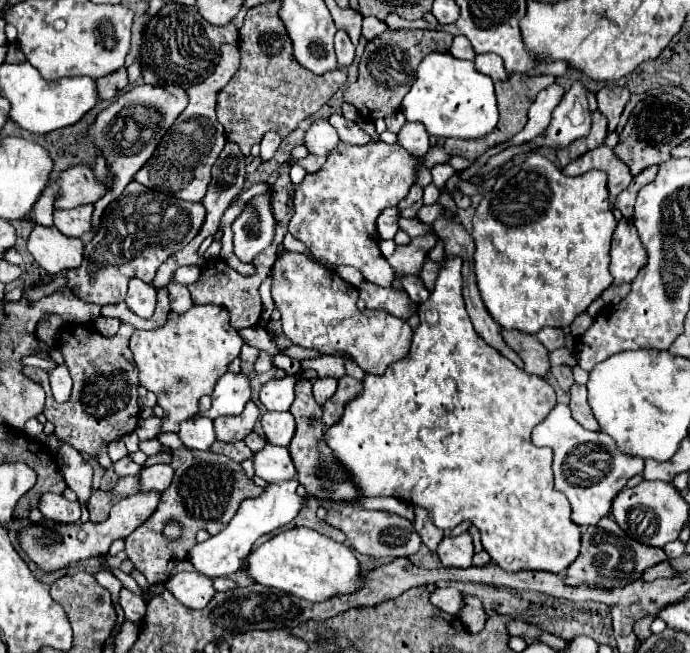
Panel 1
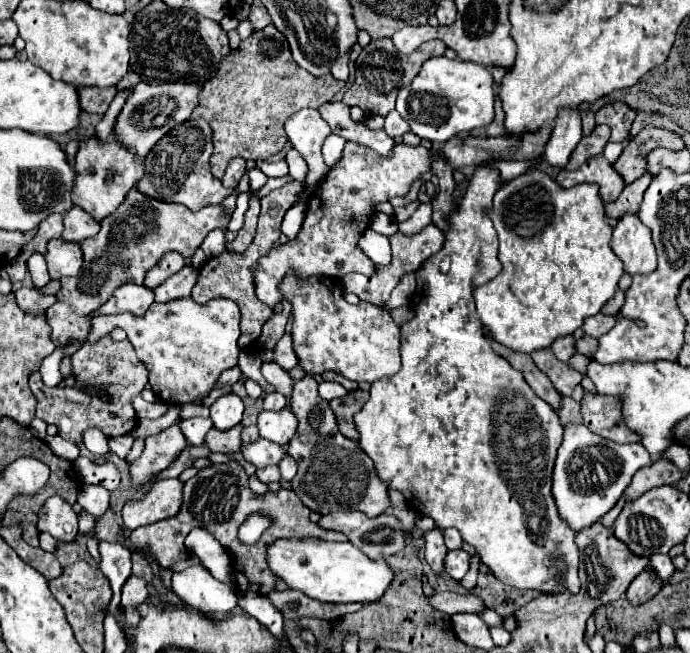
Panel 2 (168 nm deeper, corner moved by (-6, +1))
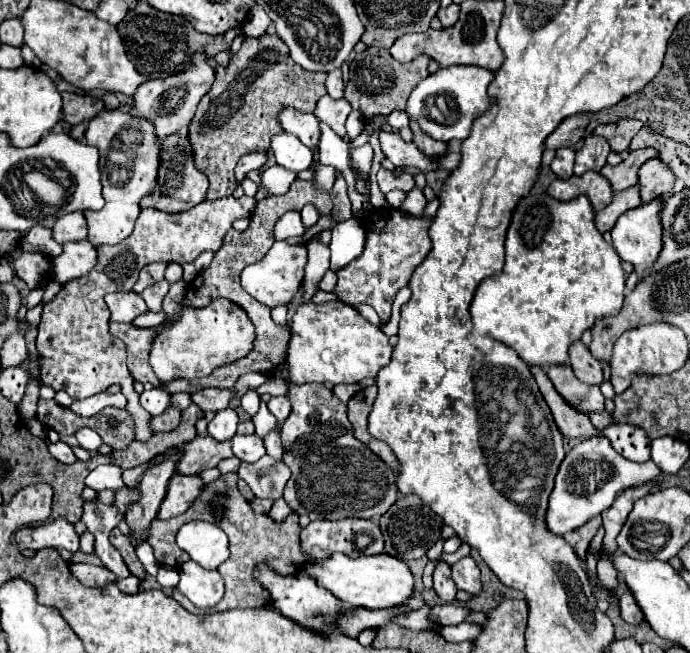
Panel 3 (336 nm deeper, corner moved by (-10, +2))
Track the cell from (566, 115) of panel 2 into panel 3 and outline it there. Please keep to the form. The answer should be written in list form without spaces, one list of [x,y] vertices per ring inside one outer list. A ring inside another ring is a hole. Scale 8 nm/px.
[[[559,148],[555,160],[551,162],[551,170],[559,178],[567,180],[573,176],[573,162],[575,162],[575,148]]]

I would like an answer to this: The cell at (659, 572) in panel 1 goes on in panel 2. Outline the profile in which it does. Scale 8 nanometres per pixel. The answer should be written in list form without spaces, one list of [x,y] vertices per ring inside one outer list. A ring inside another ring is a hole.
[[[645,569],[631,581],[631,585],[627,589],[627,601],[631,605],[643,605],[649,599],[653,599],[659,591],[661,591],[661,583],[657,579],[653,579],[653,573],[649,569]]]

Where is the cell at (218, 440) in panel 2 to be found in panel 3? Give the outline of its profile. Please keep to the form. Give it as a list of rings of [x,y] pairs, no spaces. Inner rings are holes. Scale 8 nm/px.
[[[197,436],[195,440],[183,446],[183,456],[177,464],[177,472],[181,474],[199,474],[205,468],[217,466],[219,460],[233,456],[231,440],[215,440],[211,436]]]

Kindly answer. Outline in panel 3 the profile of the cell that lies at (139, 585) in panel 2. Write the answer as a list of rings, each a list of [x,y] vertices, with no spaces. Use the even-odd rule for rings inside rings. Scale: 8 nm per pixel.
[[[131,574],[129,578],[119,580],[117,586],[119,586],[119,590],[121,590],[123,594],[137,594],[137,592],[139,592],[139,578]]]

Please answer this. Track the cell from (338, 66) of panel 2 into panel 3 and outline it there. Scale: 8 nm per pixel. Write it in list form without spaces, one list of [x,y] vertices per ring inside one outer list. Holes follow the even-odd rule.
[[[335,68],[333,72],[329,72],[327,74],[327,82],[325,82],[325,86],[327,86],[327,92],[329,92],[329,96],[331,98],[341,98],[343,96],[343,76],[341,76],[341,68]]]

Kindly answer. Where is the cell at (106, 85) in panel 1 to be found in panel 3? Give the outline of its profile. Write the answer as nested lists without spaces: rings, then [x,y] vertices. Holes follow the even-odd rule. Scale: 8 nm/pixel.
[[[63,92],[63,120],[69,124],[87,124],[91,118],[101,114],[105,104],[101,98]]]

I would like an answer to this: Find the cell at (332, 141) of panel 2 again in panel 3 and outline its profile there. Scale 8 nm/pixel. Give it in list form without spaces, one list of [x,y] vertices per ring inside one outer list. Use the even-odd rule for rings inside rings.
[[[321,124],[319,160],[341,172],[347,168],[347,158],[349,158],[349,144],[341,136],[331,132],[331,128],[327,124]]]

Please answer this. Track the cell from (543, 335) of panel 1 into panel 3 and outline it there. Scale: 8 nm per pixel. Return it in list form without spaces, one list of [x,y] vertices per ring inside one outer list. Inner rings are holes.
[[[581,340],[571,344],[571,348],[569,348],[569,366],[573,368],[575,376],[583,382],[591,382],[591,384],[603,382],[601,364],[591,356],[589,348]]]

